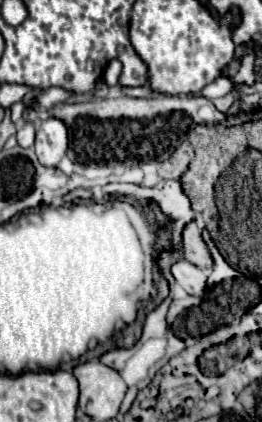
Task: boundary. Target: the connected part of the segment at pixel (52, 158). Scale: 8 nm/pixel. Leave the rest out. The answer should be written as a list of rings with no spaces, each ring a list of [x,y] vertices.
[[[48,118],[36,132],[36,156],[44,166],[56,166],[68,150],[68,130],[58,118]]]

